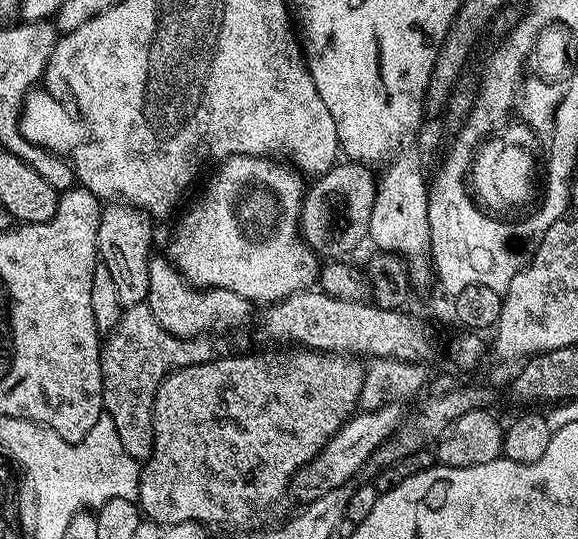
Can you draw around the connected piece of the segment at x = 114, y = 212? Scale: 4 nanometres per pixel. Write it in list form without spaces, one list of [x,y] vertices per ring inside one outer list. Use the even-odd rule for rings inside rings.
[[[123,202],[105,203],[100,213],[96,250],[99,259],[110,270],[110,278],[114,278],[118,302],[124,309],[138,306],[148,299],[148,262],[154,255],[151,223],[147,211]]]

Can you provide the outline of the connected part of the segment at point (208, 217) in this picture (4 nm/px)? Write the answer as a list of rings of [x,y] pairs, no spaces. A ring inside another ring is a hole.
[[[232,156],[223,161],[215,169],[216,173],[208,180],[208,185],[204,188],[204,193],[185,210],[179,213],[180,221],[176,224],[176,233],[172,236],[172,245],[166,249],[173,266],[188,280],[188,283],[198,288],[225,288],[234,290],[234,294],[242,294],[242,298],[252,301],[256,306],[267,306],[275,303],[282,298],[286,298],[295,292],[303,292],[311,289],[317,283],[321,261],[318,259],[312,248],[300,235],[300,208],[304,204],[304,195],[306,193],[306,184],[303,184],[301,173],[293,170],[291,167],[283,168],[280,164],[275,164],[275,159],[263,156]]]

